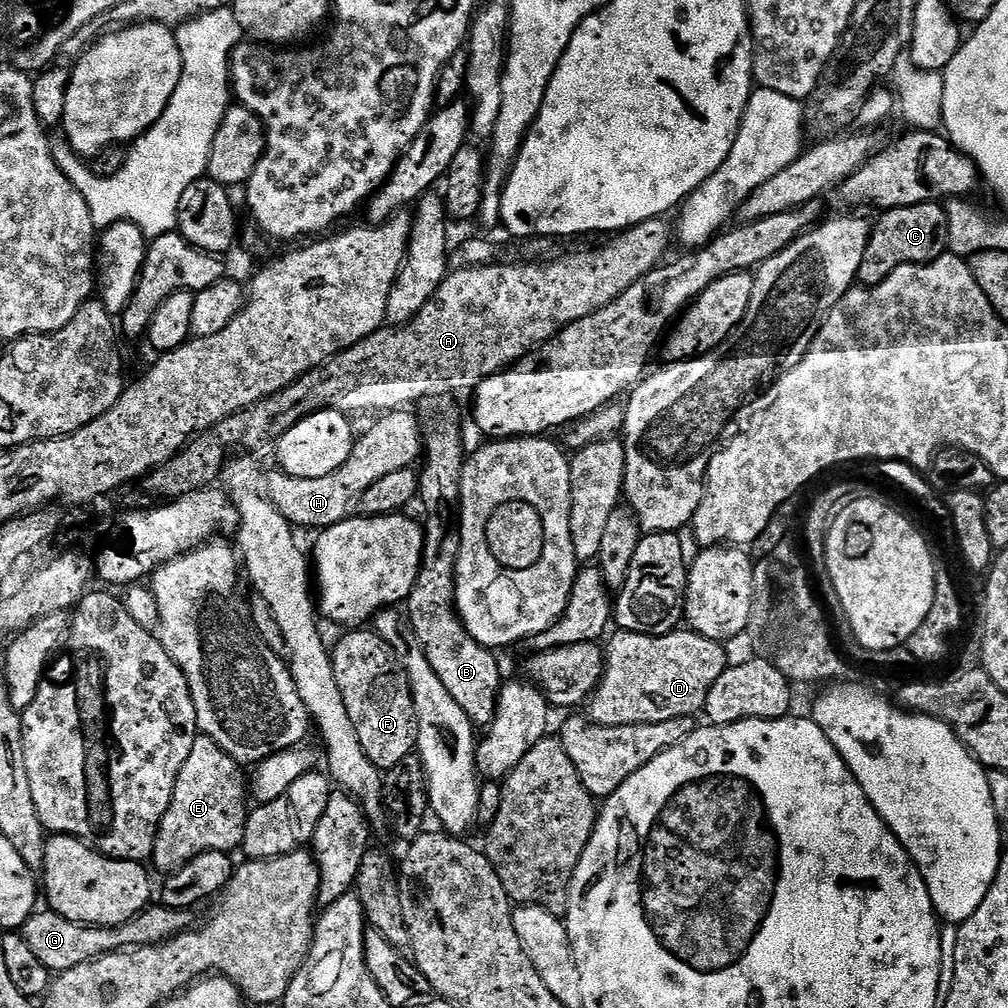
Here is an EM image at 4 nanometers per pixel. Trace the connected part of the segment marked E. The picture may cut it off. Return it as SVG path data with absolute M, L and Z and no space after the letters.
M197 735L194 746L190 750L190 758L182 766L178 774L178 782L174 786L174 794L170 806L160 823L156 835L156 844L152 847L151 859L156 860L160 868L175 870L187 860L193 860L203 852L231 853L232 848L239 849L244 843L244 827L250 811L250 788L246 783L246 772L240 761L226 754L209 736Z

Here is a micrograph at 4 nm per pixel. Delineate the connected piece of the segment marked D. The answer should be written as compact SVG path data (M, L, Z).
M623 630L615 634L617 636L604 648L604 673L600 685L586 704L588 719L602 726L634 726L666 722L670 718L683 716L695 717L704 711L710 686L722 678L725 668L730 664L730 659L724 653L725 645L721 641L699 636L691 630L667 632L665 636L647 636Z

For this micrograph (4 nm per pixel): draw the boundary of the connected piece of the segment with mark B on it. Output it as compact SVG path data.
M453 512L451 516L429 516L423 521L424 549L420 555L420 573L414 582L412 592L406 601L406 619L412 625L412 632L420 649L426 654L430 666L434 666L434 674L442 678L442 686L450 690L450 698L466 710L473 725L487 726L496 717L496 703L500 697L502 679L500 680L500 664L495 660L493 649L483 646L466 630L456 610L456 563L460 553L460 514Z

